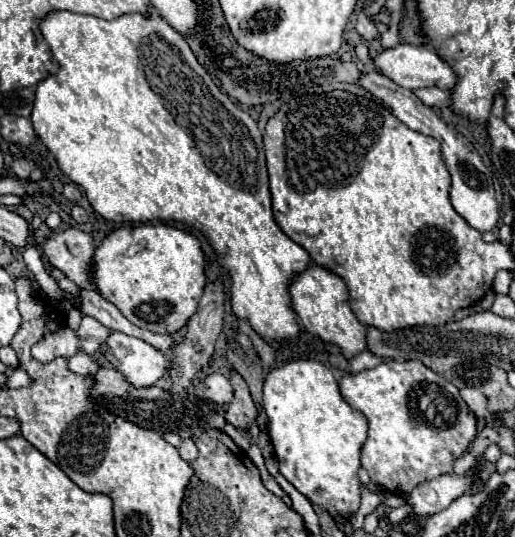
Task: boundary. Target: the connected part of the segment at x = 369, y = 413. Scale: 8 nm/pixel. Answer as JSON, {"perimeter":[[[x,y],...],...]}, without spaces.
{"perimeter":[[[383,361],[373,369],[365,369],[355,375],[345,375],[339,381],[341,395],[345,401],[361,411],[369,421],[367,439],[361,447],[361,467],[369,473],[371,481],[389,493],[409,495],[415,485],[433,479],[437,475],[453,469],[455,459],[459,459],[469,443],[477,435],[477,421],[467,403],[461,399],[457,387],[447,379],[425,367],[421,361]]]}

